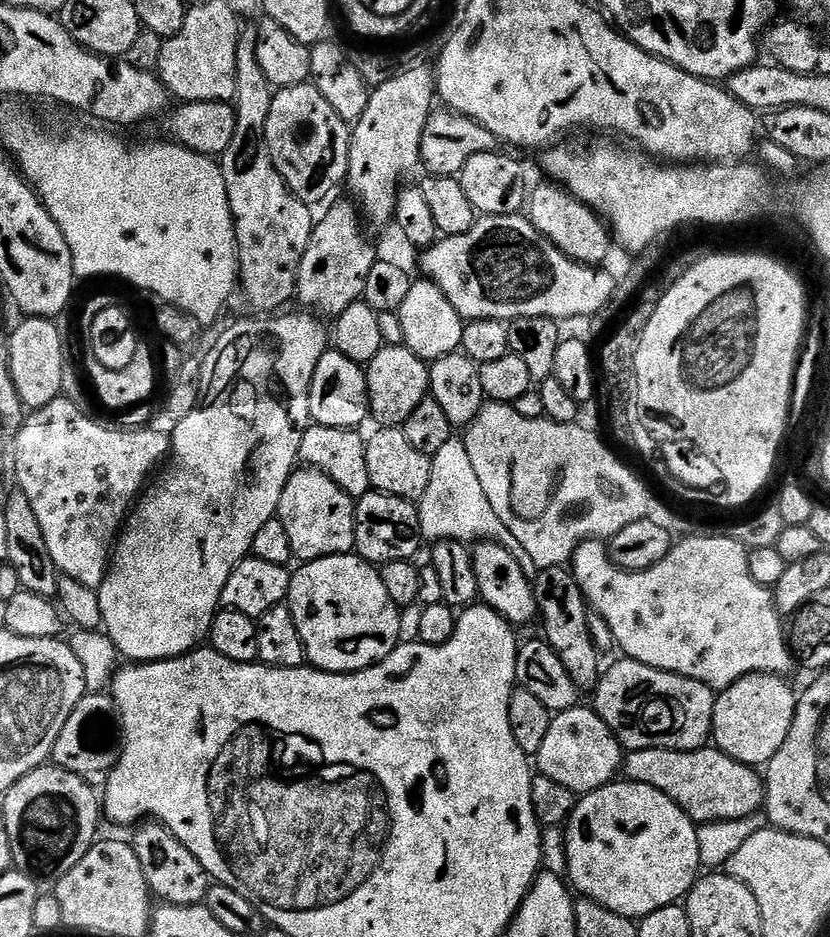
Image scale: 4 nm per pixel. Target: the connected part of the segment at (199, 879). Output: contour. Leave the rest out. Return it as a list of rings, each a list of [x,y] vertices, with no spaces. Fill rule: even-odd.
[[[145,823],[140,830],[136,836],[137,850],[135,849],[134,855],[144,875],[144,883],[147,884],[149,893],[165,905],[203,905],[210,887],[210,877],[203,866],[192,857],[190,849],[159,823]]]

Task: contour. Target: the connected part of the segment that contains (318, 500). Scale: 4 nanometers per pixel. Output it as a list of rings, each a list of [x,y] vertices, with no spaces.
[[[297,470],[292,473],[278,502],[276,516],[290,538],[292,555],[307,562],[323,556],[342,556],[356,546],[356,510],[353,497],[319,470]]]

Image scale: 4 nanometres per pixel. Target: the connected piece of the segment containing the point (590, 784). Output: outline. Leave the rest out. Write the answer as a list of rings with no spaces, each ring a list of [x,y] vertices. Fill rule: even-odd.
[[[591,707],[567,708],[565,712],[553,715],[552,725],[546,730],[546,739],[542,741],[542,750],[534,757],[534,764],[539,775],[558,782],[558,786],[587,794],[605,788],[617,779],[622,768],[622,745],[606,730],[603,718]]]

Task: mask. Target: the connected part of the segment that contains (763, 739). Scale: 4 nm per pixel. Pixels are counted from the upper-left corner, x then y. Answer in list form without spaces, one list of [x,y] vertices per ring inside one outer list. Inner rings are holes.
[[[757,672],[754,676],[744,676],[715,697],[714,707],[710,713],[712,736],[716,739],[713,740],[715,747],[719,748],[725,756],[739,760],[741,764],[764,766],[774,758],[774,754],[778,754],[778,750],[786,742],[788,731],[792,729],[792,720],[796,716],[798,703],[797,693],[792,693],[791,686],[784,680],[787,679],[780,674]]]

